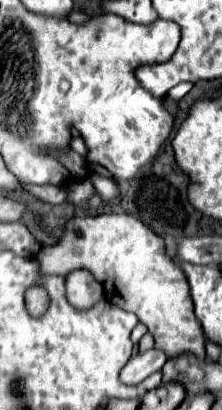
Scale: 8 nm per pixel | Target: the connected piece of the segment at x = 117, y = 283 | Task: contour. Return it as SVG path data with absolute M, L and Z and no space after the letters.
M100 213L100 215L88 215L88 217L76 217L68 221L66 231L58 245L44 247L35 256L40 263L42 273L50 275L68 275L74 269L86 269L90 271L106 291L106 297L110 303L132 311L138 315L138 319L148 327L148 331L154 335L156 347L166 351L168 357L174 357L182 351L192 351L200 359L206 359L204 353L204 333L200 327L200 321L194 315L194 305L190 299L190 287L184 271L166 255L164 239L158 237L154 231L150 231L142 221L138 221L134 215L126 213Z

